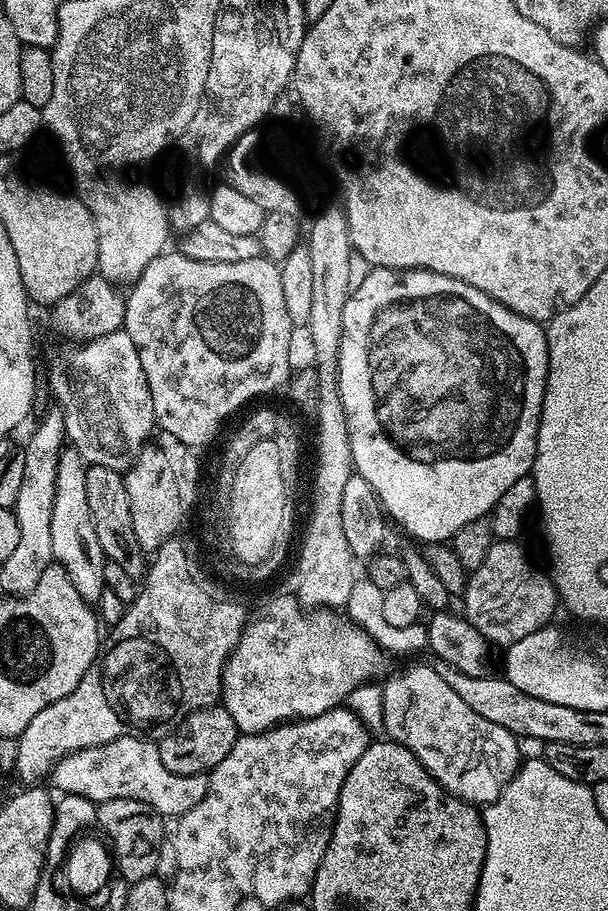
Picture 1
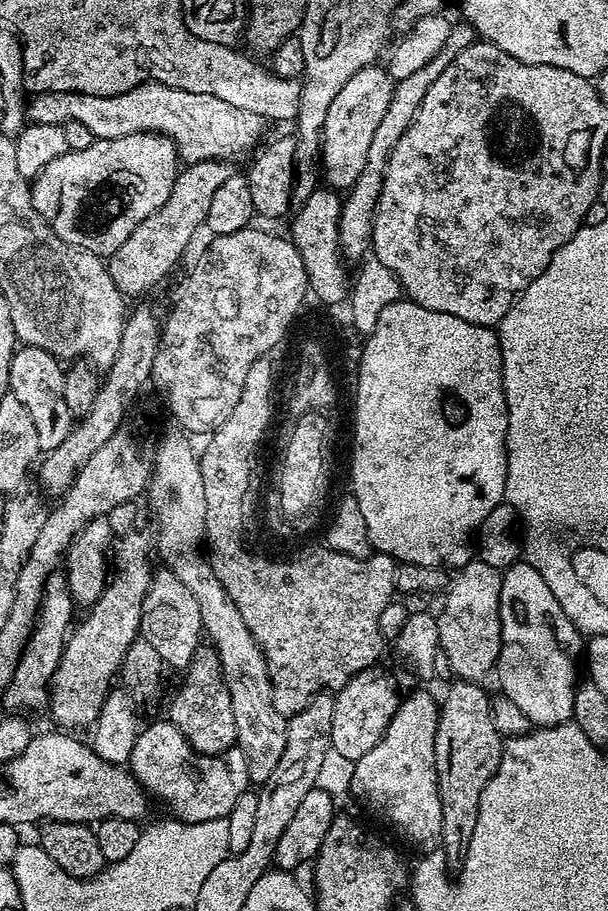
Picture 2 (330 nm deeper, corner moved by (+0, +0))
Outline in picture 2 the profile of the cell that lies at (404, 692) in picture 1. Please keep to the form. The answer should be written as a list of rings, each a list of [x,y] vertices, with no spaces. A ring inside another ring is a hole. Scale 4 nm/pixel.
[[[380,666],[362,670],[334,696],[334,718],[330,726],[332,735],[331,751],[352,761],[375,748],[387,732],[397,710],[400,708],[402,693],[396,689],[396,680]]]

